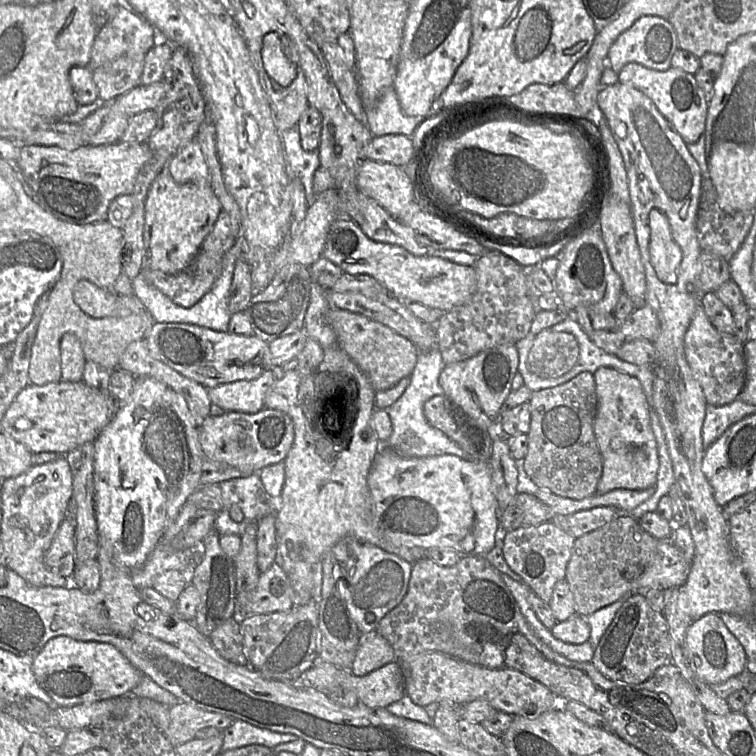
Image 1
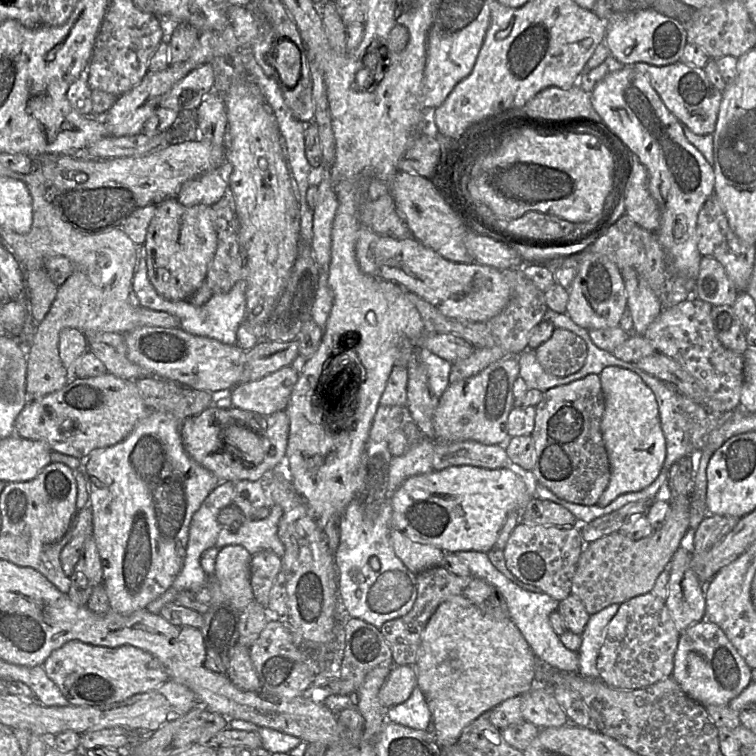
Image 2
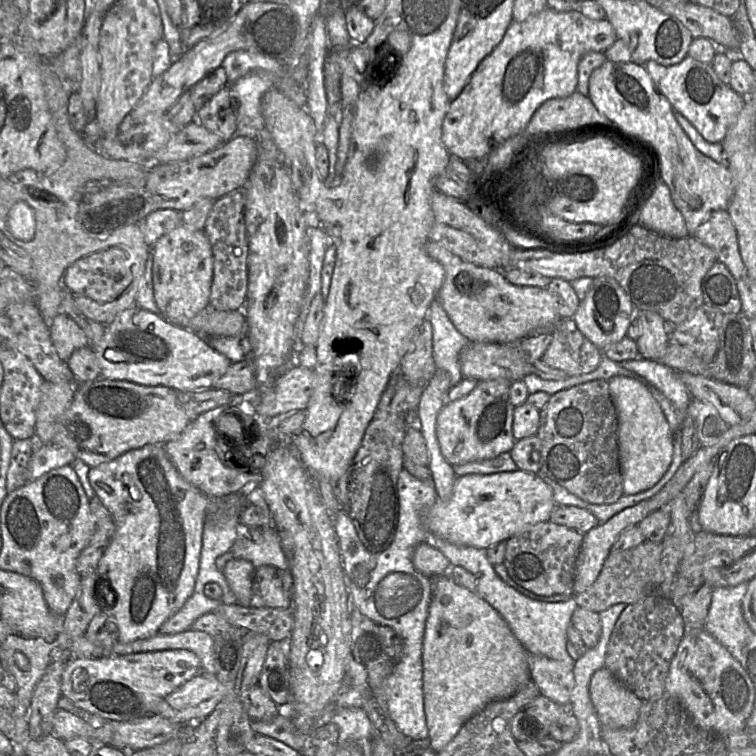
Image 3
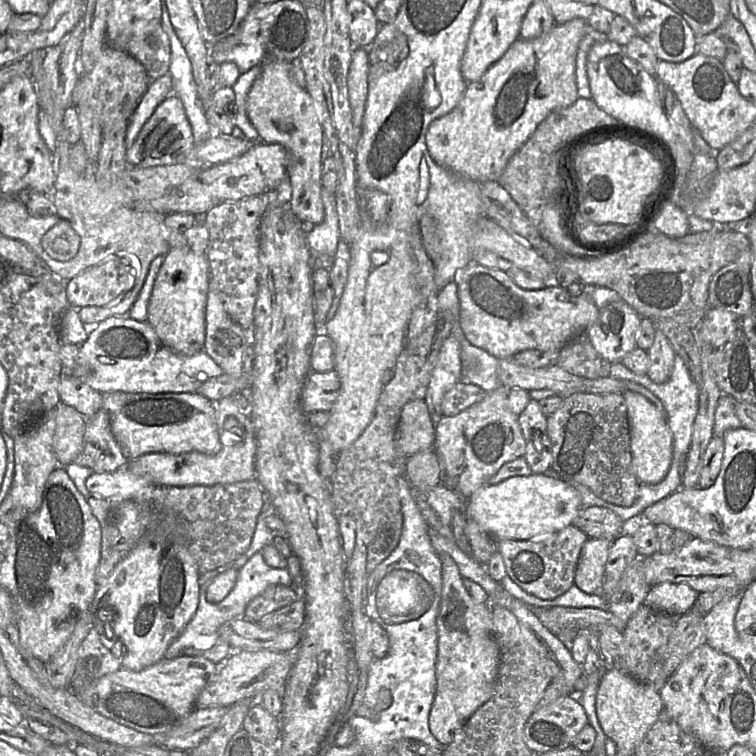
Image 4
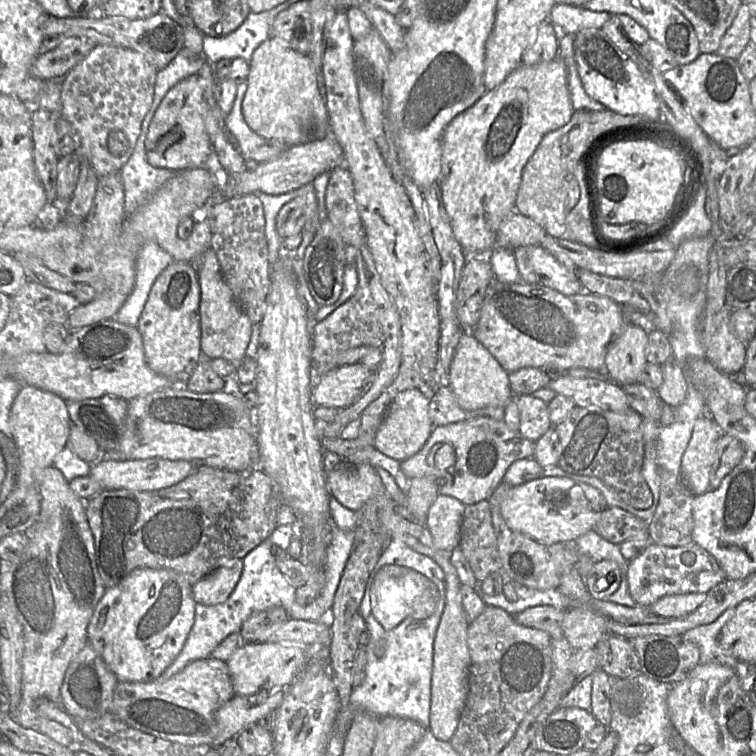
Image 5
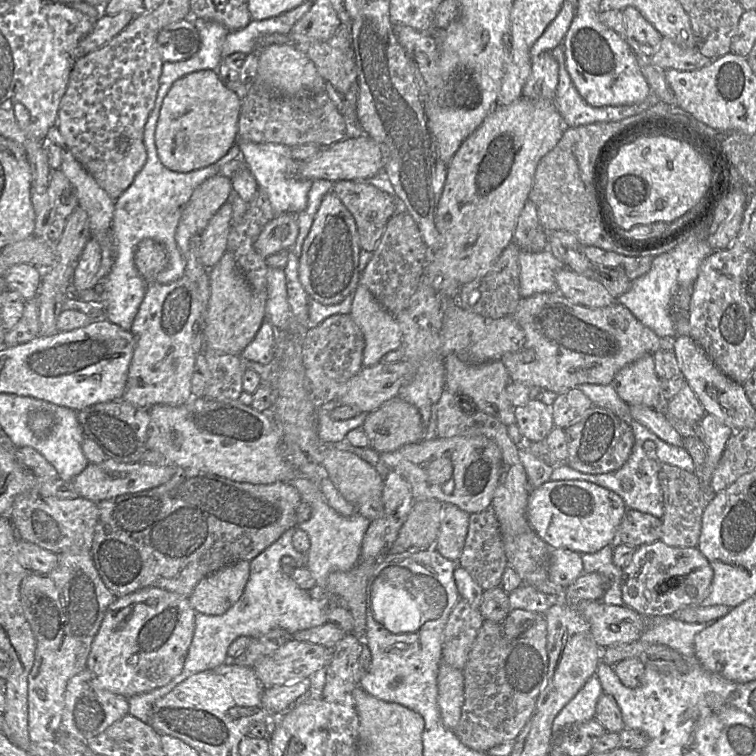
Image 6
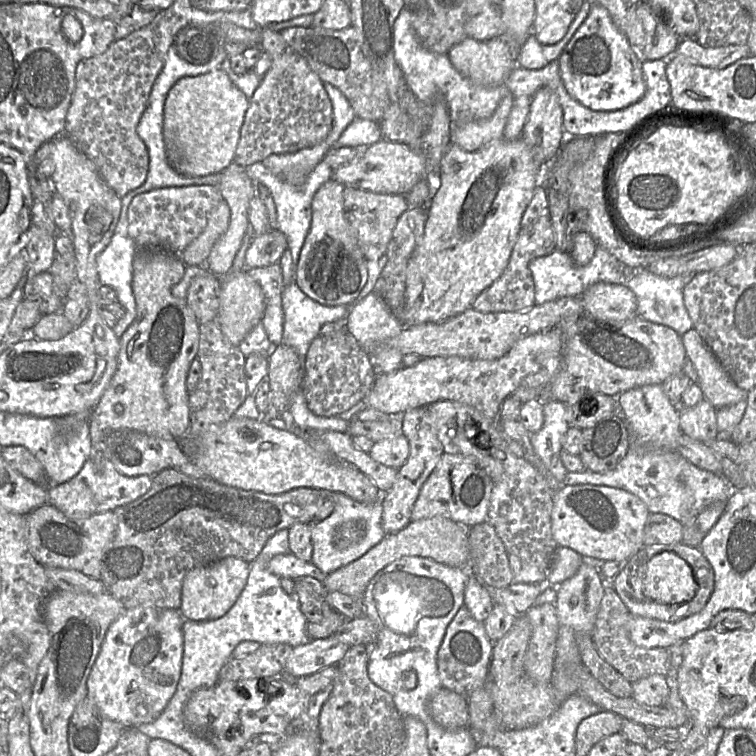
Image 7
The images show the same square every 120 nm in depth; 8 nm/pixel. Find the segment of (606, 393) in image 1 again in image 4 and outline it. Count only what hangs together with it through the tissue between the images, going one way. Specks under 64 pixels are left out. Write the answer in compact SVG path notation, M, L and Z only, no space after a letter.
M625 391L622 396L627 406L634 475L640 483L657 484L667 475L672 461L673 437L666 417L654 404L637 392Z

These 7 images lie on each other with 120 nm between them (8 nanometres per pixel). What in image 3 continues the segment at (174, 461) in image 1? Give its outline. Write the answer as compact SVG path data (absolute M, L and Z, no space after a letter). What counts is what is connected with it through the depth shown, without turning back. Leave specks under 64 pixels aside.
M147 444L139 449L125 452L111 461L102 463L96 467L90 467L88 480L95 492L95 495L111 513L115 525L114 535L98 563L97 580L104 581L102 594L112 594L112 596L110 596L111 610L107 613L109 621L112 621L118 629L116 642L129 643L137 639L151 637L159 632L160 626L181 608L193 592L199 569L202 532L206 517L208 496L181 476L174 464L168 458L164 445L162 444Z

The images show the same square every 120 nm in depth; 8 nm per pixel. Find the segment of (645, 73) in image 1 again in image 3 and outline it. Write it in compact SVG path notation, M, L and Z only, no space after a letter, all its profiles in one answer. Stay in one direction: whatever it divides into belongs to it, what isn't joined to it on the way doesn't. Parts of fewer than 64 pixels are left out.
M687 55L680 63L672 66L664 66L652 60L643 65L674 111L681 113L706 141L722 142L742 110L744 98L717 77L711 63L700 62Z

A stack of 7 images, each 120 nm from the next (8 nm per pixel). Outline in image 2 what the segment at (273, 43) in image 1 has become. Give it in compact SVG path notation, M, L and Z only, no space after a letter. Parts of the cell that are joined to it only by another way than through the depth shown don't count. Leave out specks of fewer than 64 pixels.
M280 39L273 50L268 52L267 61L274 66L282 85L293 88L301 74L300 52L297 46L288 39Z

